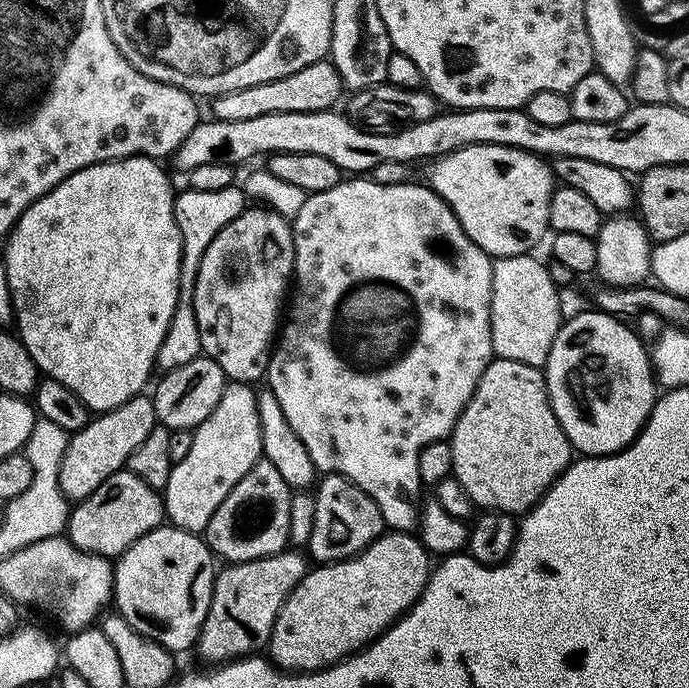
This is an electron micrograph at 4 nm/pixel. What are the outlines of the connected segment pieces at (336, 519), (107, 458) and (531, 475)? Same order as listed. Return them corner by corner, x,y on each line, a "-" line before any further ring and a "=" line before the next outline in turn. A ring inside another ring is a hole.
335,474
325,475
323,479
315,485
314,526
306,548
312,551
316,562
335,562
364,551
385,531
386,525
374,498
352,480
=
141,394
119,404
111,412
97,415
95,419
75,429
68,441
68,449
60,463
60,490
69,501
85,500
89,491
101,484
107,476
121,471
128,459
146,442
152,428
157,427
156,411
151,399
=
499,358
493,359
480,373
480,381
472,391
472,397
456,419
456,427
450,433
450,443
454,480
456,476
465,494
474,503
481,504
481,509
499,510
504,514
523,513
531,509
574,456
574,449
548,400
545,373
539,367
532,367
522,361

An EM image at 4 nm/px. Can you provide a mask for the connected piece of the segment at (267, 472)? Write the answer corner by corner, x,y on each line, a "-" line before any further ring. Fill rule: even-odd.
266,459
257,460
248,473
232,487
230,496
240,508
253,508
256,513
244,512
235,520
228,516
227,503
218,506
210,518
206,529
206,543
221,561
240,564
243,560
257,560
263,556
273,556
289,547
288,531
290,530
290,502
294,495
293,489
274,470
274,466
-
234,527
240,532
256,532
256,536
228,536
228,528

